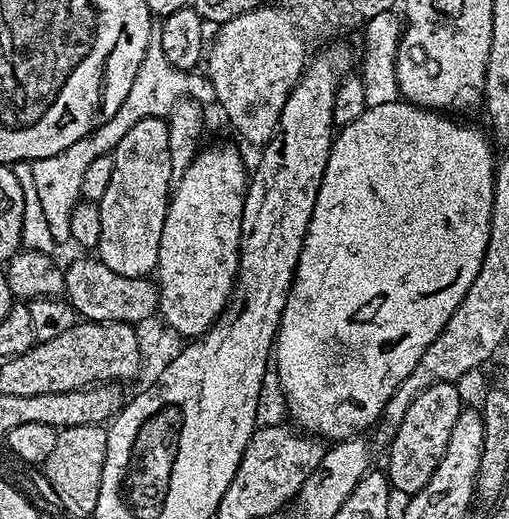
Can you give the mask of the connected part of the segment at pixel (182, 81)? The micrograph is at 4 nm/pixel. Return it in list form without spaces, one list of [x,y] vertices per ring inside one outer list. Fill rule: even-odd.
[[[153,27],[146,43],[146,55],[142,55],[142,63],[138,63],[138,75],[134,75],[134,83],[130,83],[130,92],[126,94],[126,99],[122,99],[122,107],[118,107],[118,111],[114,111],[114,115],[110,115],[106,123],[91,129],[85,137],[78,139],[78,143],[70,143],[66,151],[58,151],[58,155],[46,155],[31,162],[32,189],[36,192],[36,201],[40,204],[44,225],[54,240],[66,243],[72,241],[70,215],[82,200],[82,178],[84,172],[90,168],[90,163],[94,163],[94,159],[109,156],[112,150],[118,147],[118,143],[122,143],[126,131],[130,131],[134,123],[142,123],[142,119],[151,117],[167,118],[178,102],[188,98],[203,107],[217,104],[212,80],[203,72],[174,67],[174,63],[166,59],[166,51],[162,51],[162,31]]]

